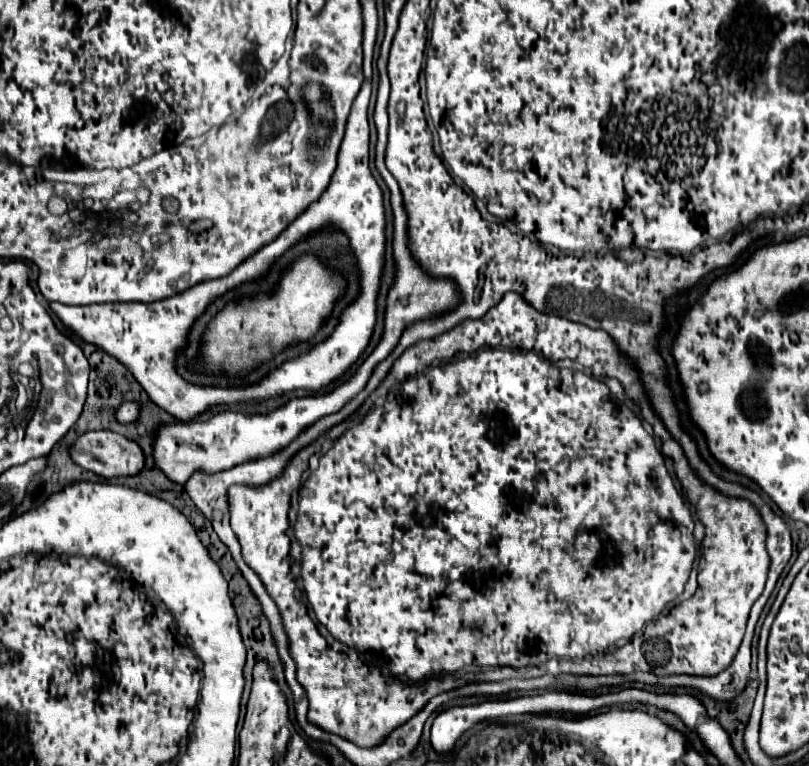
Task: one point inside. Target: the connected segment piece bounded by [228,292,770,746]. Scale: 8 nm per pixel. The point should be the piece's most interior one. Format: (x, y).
(574, 535)

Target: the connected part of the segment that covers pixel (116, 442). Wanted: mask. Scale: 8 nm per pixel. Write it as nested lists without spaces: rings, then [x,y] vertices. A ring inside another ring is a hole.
[[[86,432],[84,436],[80,436],[74,446],[70,448],[70,456],[72,460],[82,466],[84,470],[92,470],[94,474],[98,474],[100,478],[120,478],[120,476],[136,476],[144,470],[146,466],[146,456],[144,450],[130,438],[116,434],[116,432]]]

